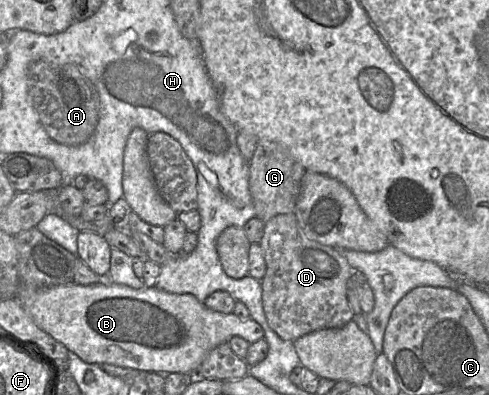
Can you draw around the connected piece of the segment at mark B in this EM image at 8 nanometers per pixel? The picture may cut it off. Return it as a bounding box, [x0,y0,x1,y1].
[16,277,264,373]

